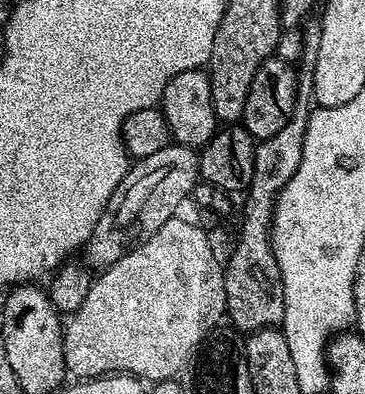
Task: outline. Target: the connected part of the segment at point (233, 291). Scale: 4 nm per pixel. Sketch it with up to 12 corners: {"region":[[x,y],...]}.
{"region":[[320,23],[304,25],[297,101],[255,147],[223,308],[241,334],[285,319],[271,225],[301,165]]}

